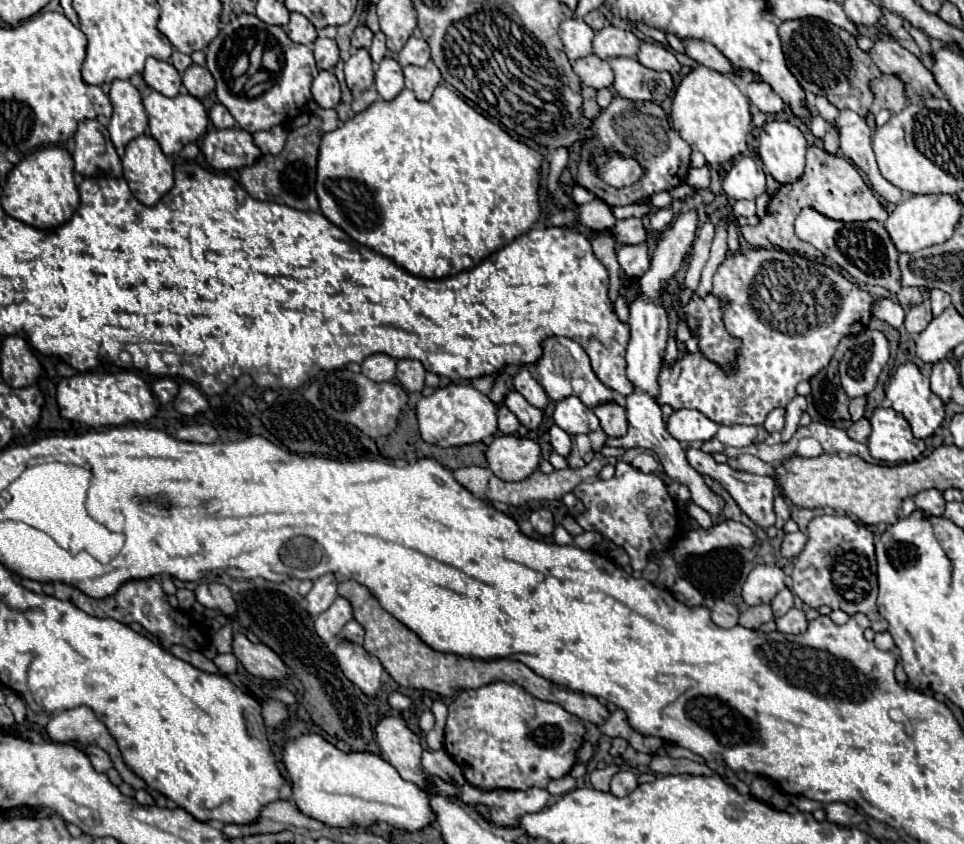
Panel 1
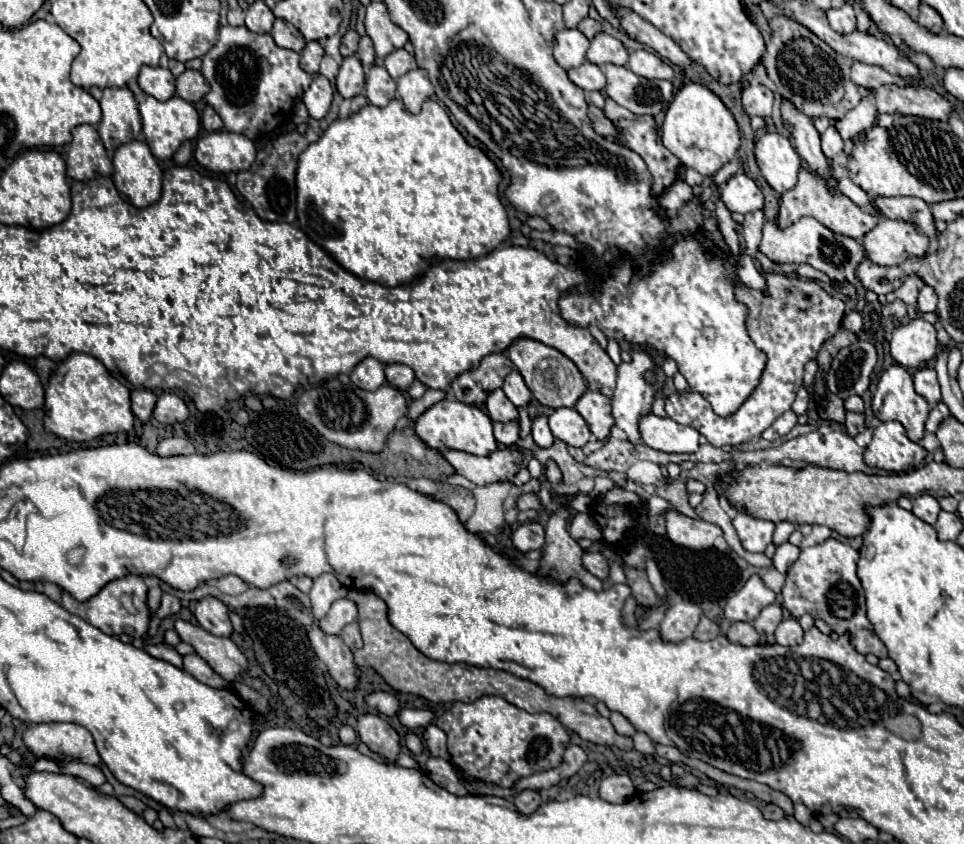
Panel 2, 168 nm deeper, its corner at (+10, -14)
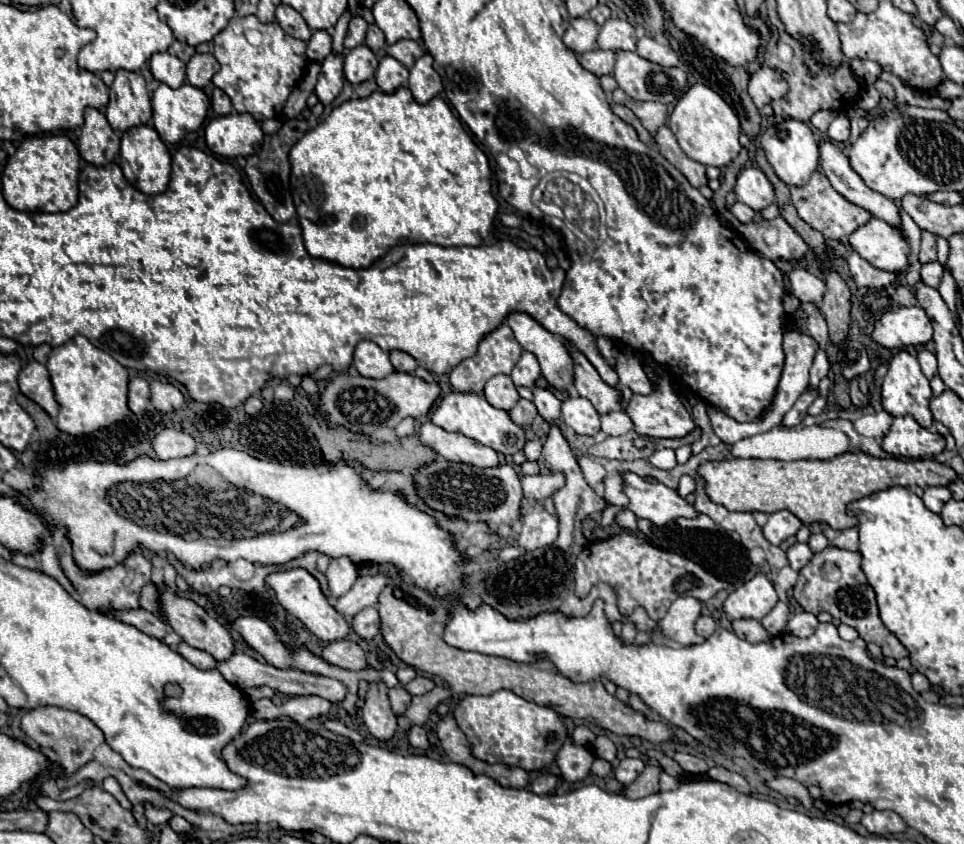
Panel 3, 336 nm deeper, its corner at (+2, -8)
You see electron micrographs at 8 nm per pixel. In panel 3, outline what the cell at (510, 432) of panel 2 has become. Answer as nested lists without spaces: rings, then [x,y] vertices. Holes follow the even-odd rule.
[[[520,398],[518,404],[510,410],[512,422],[516,422],[522,428],[528,428],[532,424],[532,420],[536,418],[536,414],[538,414],[536,412],[536,406],[530,400],[524,400],[524,398]]]

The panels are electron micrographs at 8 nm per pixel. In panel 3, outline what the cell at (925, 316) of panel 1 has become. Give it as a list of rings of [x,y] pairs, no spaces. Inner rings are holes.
[[[922,232],[922,246],[920,246],[920,262],[936,262],[936,236],[930,232]]]

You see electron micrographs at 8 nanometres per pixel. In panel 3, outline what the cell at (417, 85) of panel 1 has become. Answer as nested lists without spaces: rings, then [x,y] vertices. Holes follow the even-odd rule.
[[[424,54],[410,70],[410,80],[408,80],[408,88],[412,92],[412,96],[416,98],[416,102],[426,104],[430,102],[434,96],[442,94],[442,80],[440,74],[434,70],[432,66],[432,56]]]

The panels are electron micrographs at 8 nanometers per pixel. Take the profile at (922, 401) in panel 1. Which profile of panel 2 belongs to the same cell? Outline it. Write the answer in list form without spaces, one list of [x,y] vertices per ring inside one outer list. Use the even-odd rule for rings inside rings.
[[[894,364],[894,366],[886,368],[884,374],[880,376],[876,392],[874,392],[874,398],[872,398],[872,410],[874,410],[876,418],[882,420],[882,422],[888,422],[888,420],[902,422],[902,426],[906,428],[908,438],[912,442],[918,442],[924,436],[924,422],[928,418],[930,406],[920,394],[916,394],[914,384],[912,384],[912,376],[900,364]]]

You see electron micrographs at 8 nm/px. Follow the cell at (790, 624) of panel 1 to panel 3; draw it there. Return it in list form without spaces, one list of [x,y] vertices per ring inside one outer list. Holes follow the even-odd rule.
[[[800,612],[800,614],[794,614],[790,620],[788,620],[788,626],[786,626],[786,632],[798,636],[798,638],[806,638],[810,634],[814,634],[818,626],[818,620],[814,614],[810,612]]]

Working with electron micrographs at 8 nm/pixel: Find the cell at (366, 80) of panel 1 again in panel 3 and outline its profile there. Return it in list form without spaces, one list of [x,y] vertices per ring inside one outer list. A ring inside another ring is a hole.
[[[356,46],[352,48],[344,58],[344,76],[350,84],[362,84],[370,78],[374,78],[378,60],[374,52],[368,46]]]

